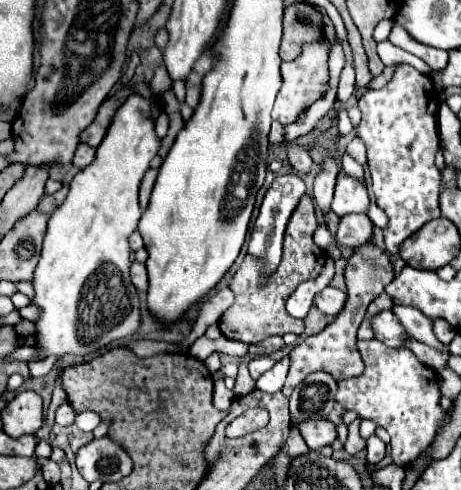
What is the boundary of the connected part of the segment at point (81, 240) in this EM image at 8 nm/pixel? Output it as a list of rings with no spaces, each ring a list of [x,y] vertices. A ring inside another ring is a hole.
[[[132,94],[116,112],[106,138],[96,150],[96,160],[74,176],[66,200],[52,212],[42,256],[32,278],[36,292],[32,304],[42,310],[34,332],[34,346],[38,348],[36,360],[44,360],[48,356],[60,360],[68,354],[94,354],[118,340],[132,336],[140,328],[140,298],[134,296],[136,288],[132,286],[128,272],[132,264],[128,236],[136,230],[142,216],[138,206],[138,186],[150,166],[150,160],[156,156],[158,146],[160,140],[154,132],[150,102],[138,94]]]

